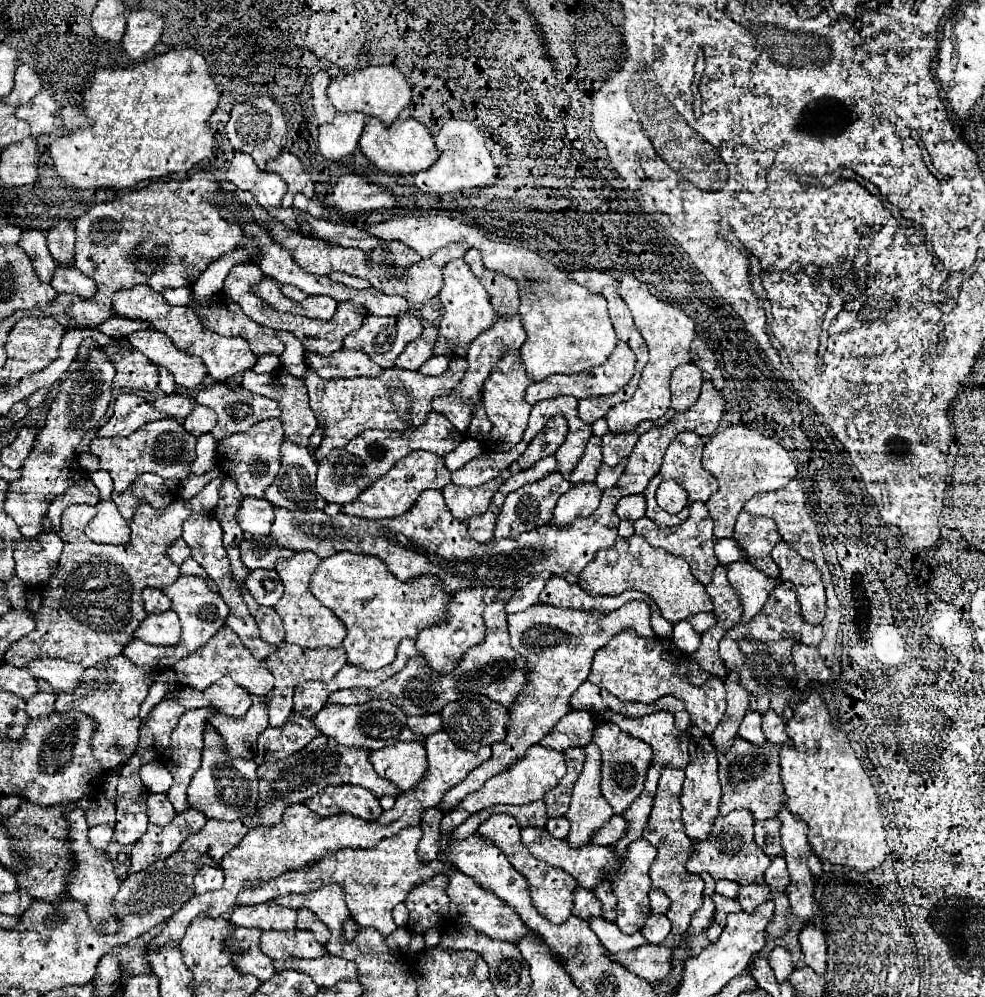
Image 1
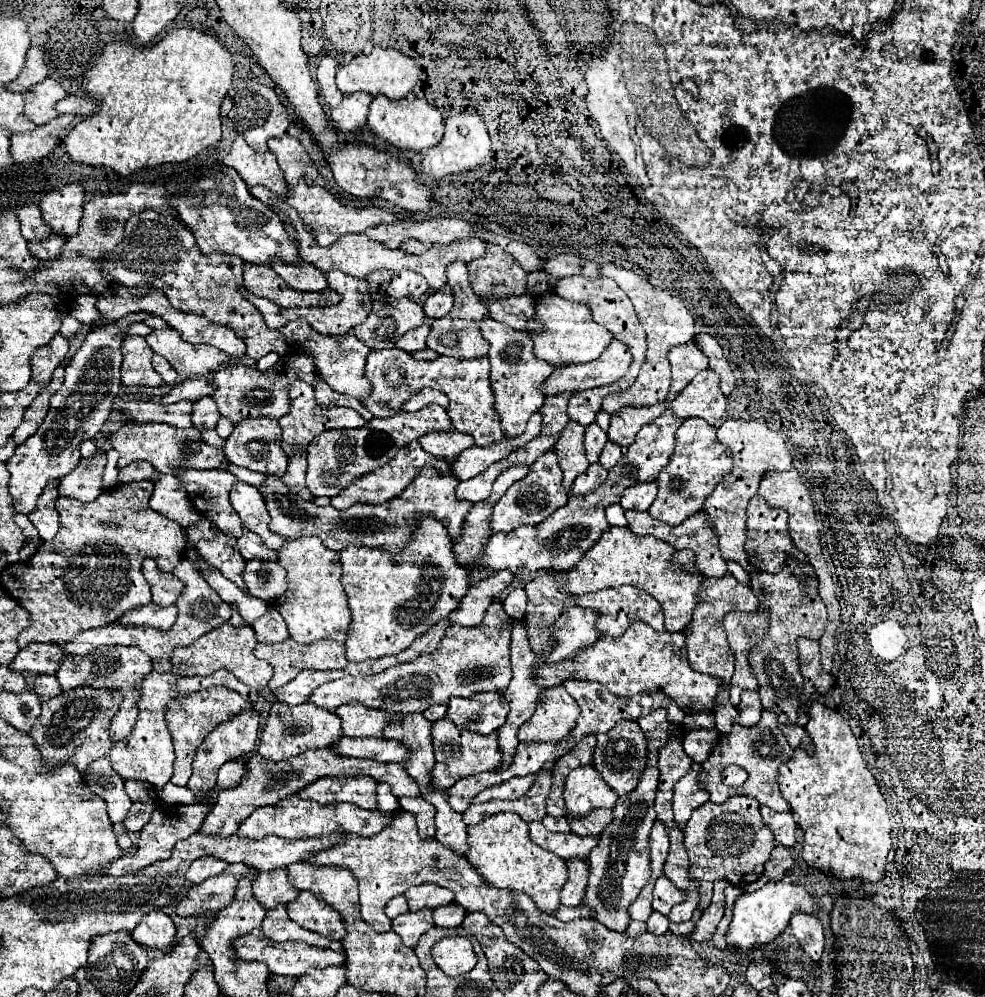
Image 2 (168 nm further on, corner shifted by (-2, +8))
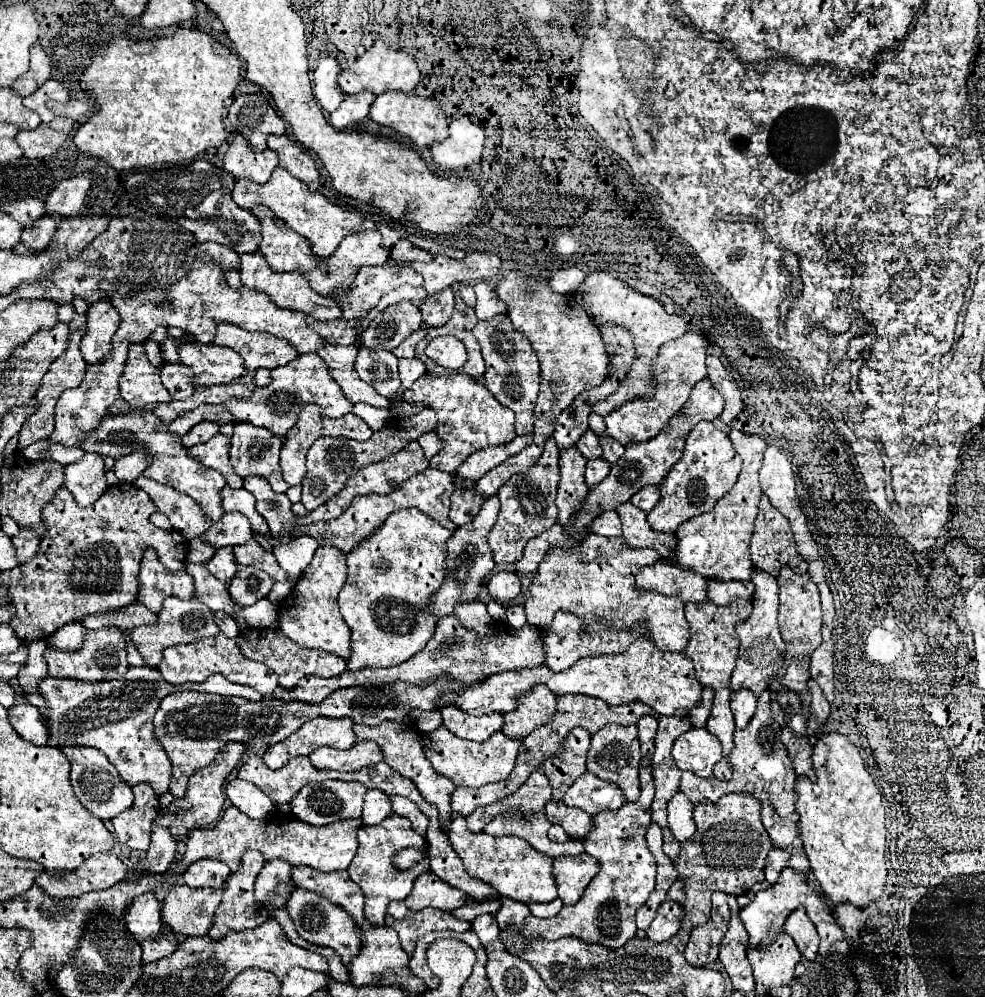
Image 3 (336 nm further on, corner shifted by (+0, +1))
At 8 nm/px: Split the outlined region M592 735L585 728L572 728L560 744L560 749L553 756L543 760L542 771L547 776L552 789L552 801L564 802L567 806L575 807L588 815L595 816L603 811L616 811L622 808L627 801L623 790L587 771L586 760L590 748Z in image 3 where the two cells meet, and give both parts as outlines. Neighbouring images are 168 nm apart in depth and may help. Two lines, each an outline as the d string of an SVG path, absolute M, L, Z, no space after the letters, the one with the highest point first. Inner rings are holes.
M572 728L553 756L543 760L542 771L552 789L552 801L562 802L567 790L587 771L586 760L592 735L585 728Z
M585 771L567 790L563 802L567 806L587 812L592 817L603 811L619 810L628 801L617 784Z

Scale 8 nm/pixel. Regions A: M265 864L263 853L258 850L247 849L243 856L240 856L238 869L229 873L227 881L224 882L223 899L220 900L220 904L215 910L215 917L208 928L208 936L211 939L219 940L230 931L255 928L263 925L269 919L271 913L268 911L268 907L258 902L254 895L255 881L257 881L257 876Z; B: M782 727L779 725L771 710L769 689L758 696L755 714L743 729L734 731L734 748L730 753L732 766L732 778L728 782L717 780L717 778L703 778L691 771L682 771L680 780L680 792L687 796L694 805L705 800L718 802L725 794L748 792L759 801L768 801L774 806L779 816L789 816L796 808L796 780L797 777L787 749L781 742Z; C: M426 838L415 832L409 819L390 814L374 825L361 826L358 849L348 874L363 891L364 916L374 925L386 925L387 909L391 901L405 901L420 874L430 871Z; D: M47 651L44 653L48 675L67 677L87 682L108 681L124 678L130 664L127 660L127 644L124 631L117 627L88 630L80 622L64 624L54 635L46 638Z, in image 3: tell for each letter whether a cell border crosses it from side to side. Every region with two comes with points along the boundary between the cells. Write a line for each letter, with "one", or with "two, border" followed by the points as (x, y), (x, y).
A: one
B: one
C: two, border (426, 850), (402, 847), (392, 862), (400, 870), (405, 870), (427, 857)
D: two, border (86, 629), (81, 645), (73, 650), (63, 650), (49, 646)

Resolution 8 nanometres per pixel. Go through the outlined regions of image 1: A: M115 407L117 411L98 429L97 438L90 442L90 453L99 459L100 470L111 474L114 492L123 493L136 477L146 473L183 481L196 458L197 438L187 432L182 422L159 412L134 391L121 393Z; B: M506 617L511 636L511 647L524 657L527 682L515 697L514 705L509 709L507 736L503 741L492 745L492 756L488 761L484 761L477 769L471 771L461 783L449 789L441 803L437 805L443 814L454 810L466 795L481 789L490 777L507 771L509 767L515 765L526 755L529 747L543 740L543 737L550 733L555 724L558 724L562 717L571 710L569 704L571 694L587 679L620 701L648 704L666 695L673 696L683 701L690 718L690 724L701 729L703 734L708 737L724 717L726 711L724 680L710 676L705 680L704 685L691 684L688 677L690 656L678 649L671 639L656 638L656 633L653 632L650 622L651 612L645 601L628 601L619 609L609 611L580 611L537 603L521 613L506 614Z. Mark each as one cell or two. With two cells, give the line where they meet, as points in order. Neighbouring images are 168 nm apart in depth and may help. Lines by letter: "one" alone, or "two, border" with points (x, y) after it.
A: two, border (169, 417), (149, 421), (126, 436), (97, 436)
B: two, border (655, 638), (641, 636), (630, 627), (620, 630), (592, 656), (588, 678)

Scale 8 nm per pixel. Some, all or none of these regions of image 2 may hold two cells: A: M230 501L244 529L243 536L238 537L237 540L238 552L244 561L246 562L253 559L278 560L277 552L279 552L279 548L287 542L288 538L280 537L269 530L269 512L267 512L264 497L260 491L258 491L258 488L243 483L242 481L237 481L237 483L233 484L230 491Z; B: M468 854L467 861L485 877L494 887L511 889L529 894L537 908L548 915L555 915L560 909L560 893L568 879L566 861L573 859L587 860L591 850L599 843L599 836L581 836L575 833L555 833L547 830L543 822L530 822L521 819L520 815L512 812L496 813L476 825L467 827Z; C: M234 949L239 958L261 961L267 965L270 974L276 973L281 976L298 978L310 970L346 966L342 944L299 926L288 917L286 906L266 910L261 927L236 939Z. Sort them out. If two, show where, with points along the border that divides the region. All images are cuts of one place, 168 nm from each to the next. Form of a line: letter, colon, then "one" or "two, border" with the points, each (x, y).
A: two, border (244, 532), (253, 532), (264, 544), (276, 552)
B: two, border (528, 824), (527, 833), (529, 837), (535, 843), (547, 850), (551, 850), (565, 861)
C: two, border (261, 928), (261, 931), (275, 942), (300, 941), (331, 948), (343, 954)

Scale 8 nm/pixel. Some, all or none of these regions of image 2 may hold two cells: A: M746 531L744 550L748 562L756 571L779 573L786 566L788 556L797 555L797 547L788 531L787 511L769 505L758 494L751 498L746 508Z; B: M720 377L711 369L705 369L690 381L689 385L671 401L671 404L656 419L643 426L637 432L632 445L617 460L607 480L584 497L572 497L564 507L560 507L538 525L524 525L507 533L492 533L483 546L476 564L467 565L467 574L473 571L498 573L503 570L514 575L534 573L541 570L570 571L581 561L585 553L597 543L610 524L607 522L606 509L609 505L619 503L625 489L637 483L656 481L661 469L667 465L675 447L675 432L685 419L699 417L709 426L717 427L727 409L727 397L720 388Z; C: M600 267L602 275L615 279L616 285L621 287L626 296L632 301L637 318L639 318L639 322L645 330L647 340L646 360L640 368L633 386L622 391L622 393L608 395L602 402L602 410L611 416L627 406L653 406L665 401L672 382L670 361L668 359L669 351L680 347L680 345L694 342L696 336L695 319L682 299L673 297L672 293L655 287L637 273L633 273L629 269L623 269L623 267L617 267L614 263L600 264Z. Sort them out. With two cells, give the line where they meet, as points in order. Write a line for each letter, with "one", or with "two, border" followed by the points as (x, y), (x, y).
A: one
B: one
C: one

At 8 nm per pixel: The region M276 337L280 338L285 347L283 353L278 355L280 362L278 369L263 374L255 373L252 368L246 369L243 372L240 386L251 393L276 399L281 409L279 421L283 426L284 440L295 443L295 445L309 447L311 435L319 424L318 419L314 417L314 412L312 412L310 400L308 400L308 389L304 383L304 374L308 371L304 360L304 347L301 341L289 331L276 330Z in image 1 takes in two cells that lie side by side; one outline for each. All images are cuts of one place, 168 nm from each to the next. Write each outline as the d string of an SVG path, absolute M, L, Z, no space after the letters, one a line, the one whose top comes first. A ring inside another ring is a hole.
M276 330L276 337L284 343L285 349L278 355L280 366L299 379L304 379L308 371L304 360L304 347L301 341L289 331Z
M279 366L278 369L271 371L271 373L263 374L255 373L252 368L246 369L242 377L240 386L243 386L244 389L257 395L276 399L279 403L281 409L279 421L281 421L283 426L284 440L295 443L295 445L309 447L311 435L313 435L319 424L318 419L314 417L314 412L312 412L310 400L308 400L308 389L304 379L295 377L287 372L283 366Z

